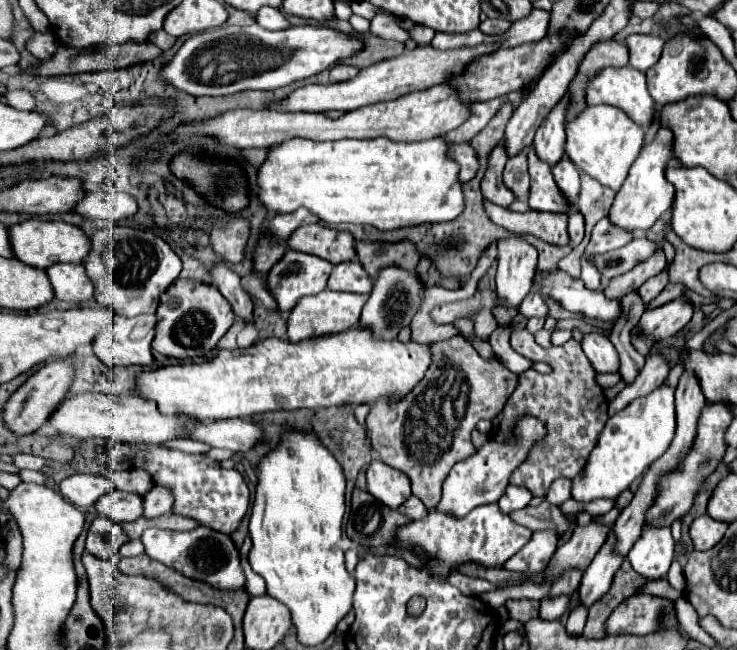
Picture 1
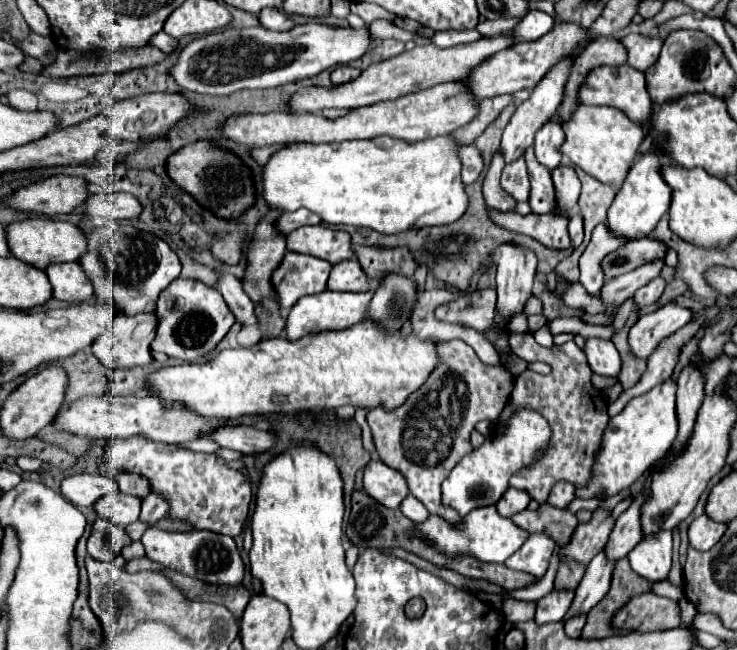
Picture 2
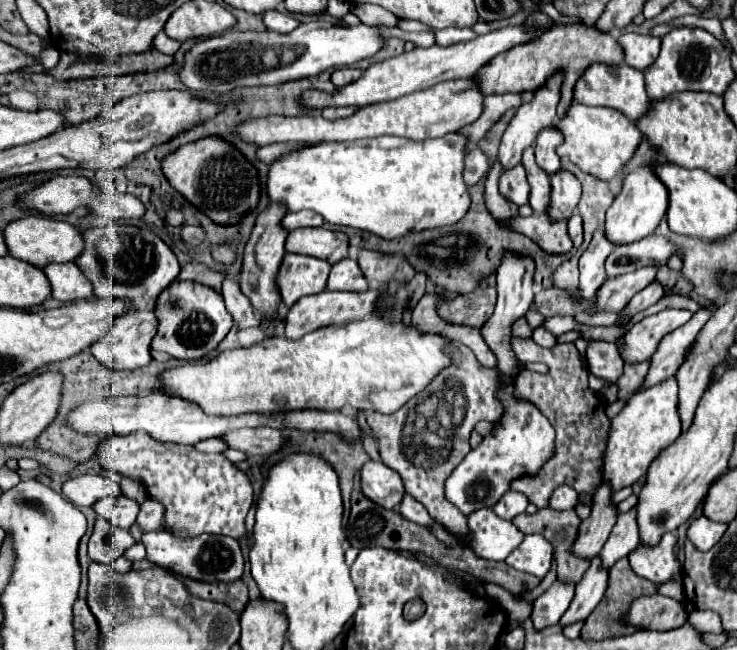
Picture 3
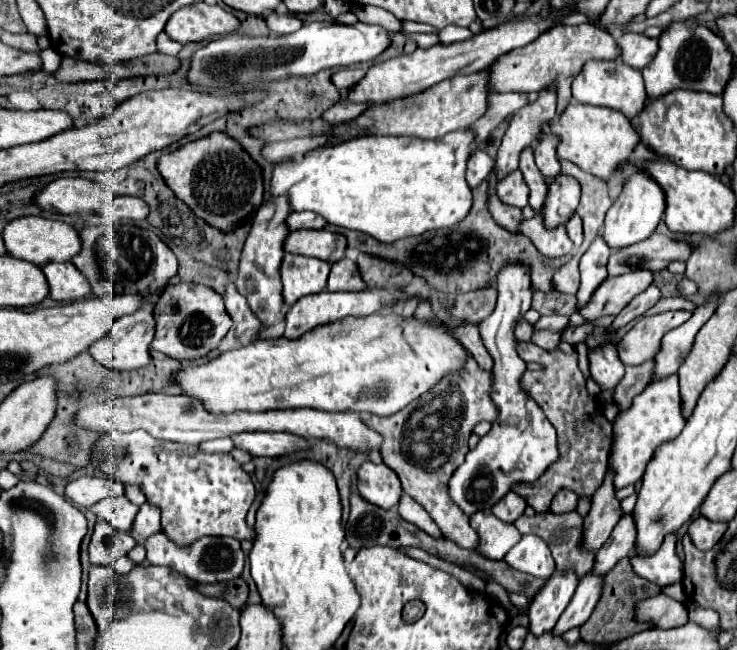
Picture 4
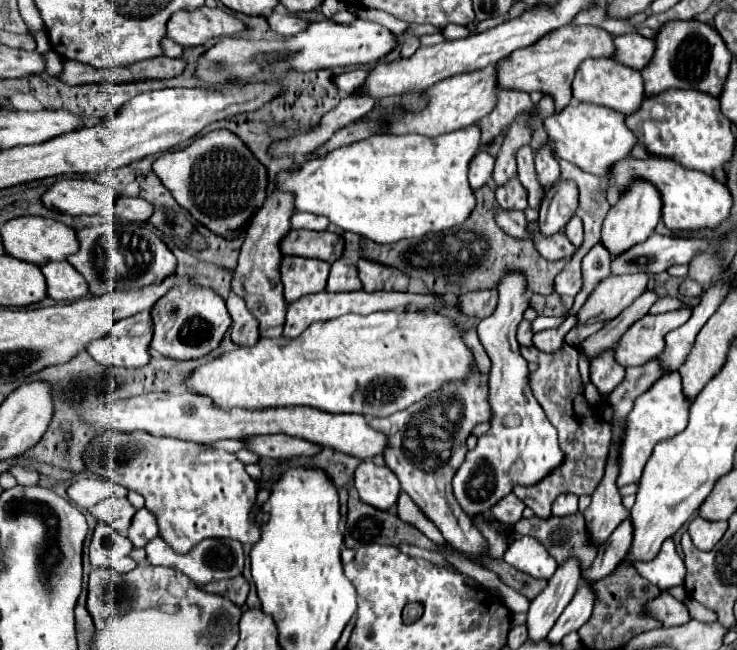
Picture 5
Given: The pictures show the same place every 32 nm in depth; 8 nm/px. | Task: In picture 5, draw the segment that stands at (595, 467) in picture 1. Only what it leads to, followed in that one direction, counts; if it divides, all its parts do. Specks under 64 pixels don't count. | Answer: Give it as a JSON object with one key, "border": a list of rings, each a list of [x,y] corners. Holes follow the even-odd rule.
{"border":[[[672,372],[660,378],[648,392],[638,396],[634,410],[628,414],[628,426],[624,430],[624,444],[620,446],[618,486],[638,482],[654,446],[660,440],[680,434],[688,424],[688,416],[690,416],[690,402],[682,390],[682,378],[678,372]]]}

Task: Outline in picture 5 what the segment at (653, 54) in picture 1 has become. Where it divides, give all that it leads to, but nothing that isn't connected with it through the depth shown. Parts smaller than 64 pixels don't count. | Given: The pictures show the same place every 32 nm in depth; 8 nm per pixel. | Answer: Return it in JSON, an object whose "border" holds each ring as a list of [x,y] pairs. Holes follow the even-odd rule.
{"border":[[[626,34],[626,36],[616,36],[614,38],[614,60],[632,68],[640,70],[648,60],[652,58],[654,52],[654,40],[644,38],[640,34]]]}

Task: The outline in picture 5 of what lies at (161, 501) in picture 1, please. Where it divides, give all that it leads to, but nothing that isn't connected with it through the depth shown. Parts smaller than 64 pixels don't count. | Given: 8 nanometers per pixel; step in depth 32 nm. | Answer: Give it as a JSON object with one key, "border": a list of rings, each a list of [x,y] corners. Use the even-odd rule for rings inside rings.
{"border":[[[138,510],[136,516],[132,518],[132,524],[128,528],[128,540],[132,542],[134,548],[144,548],[152,538],[158,536],[156,532],[156,518],[146,510]]]}

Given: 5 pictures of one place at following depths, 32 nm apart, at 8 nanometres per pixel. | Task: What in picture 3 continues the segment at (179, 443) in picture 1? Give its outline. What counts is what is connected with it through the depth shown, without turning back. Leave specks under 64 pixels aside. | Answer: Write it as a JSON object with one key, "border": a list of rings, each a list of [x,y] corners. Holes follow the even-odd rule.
{"border":[[[211,438],[208,440],[202,440],[194,444],[194,449],[203,453],[218,453],[228,448],[227,444],[218,438]]]}

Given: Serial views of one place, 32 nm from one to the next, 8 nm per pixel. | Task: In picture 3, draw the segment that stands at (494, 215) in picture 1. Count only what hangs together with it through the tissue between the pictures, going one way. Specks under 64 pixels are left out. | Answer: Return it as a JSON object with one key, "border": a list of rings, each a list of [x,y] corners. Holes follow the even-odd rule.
{"border":[[[532,214],[528,218],[516,220],[514,224],[516,232],[522,232],[530,240],[534,240],[546,254],[550,256],[560,256],[572,252],[572,240],[566,232],[566,222],[564,224],[548,224],[548,216],[544,214]]]}

